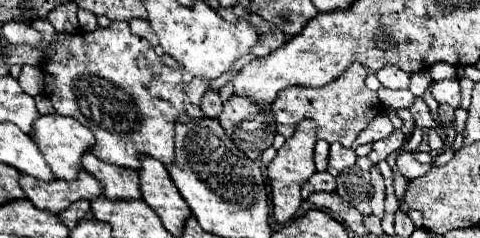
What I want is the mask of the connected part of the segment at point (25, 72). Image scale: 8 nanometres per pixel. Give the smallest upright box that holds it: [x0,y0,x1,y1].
[17,66,43,96]

